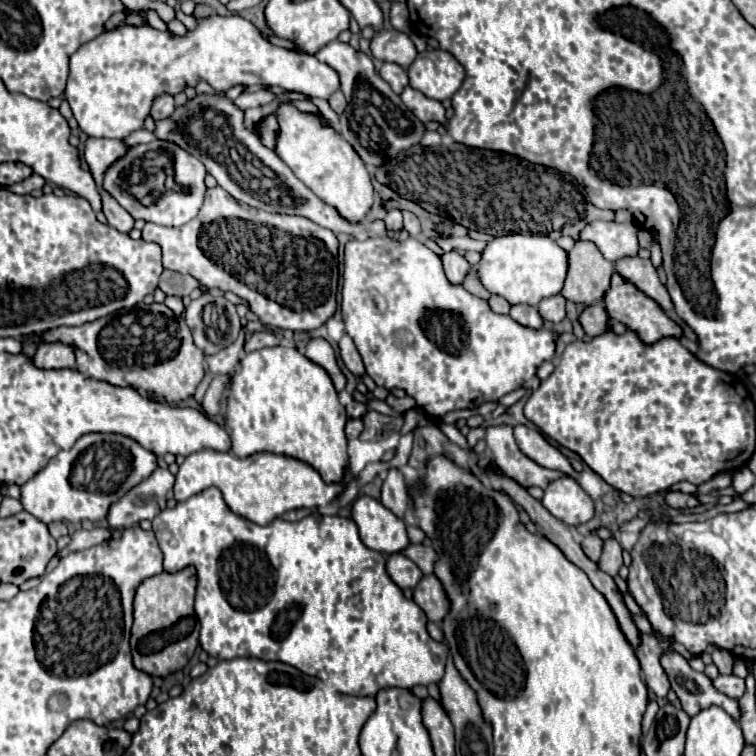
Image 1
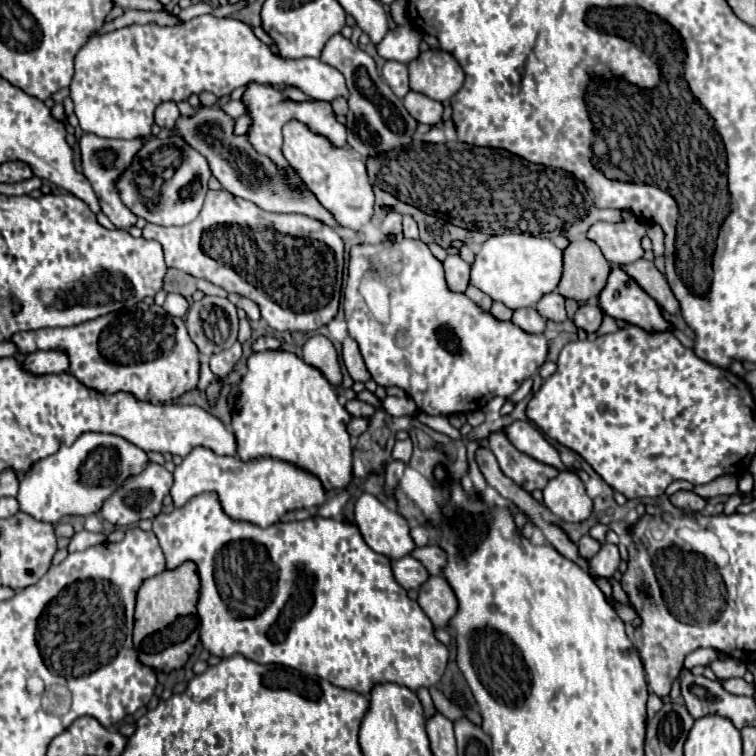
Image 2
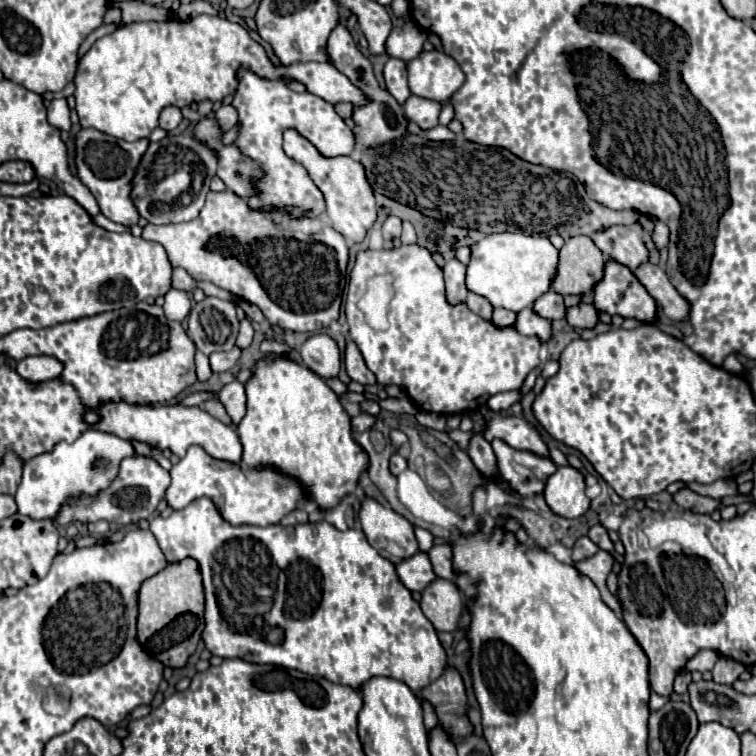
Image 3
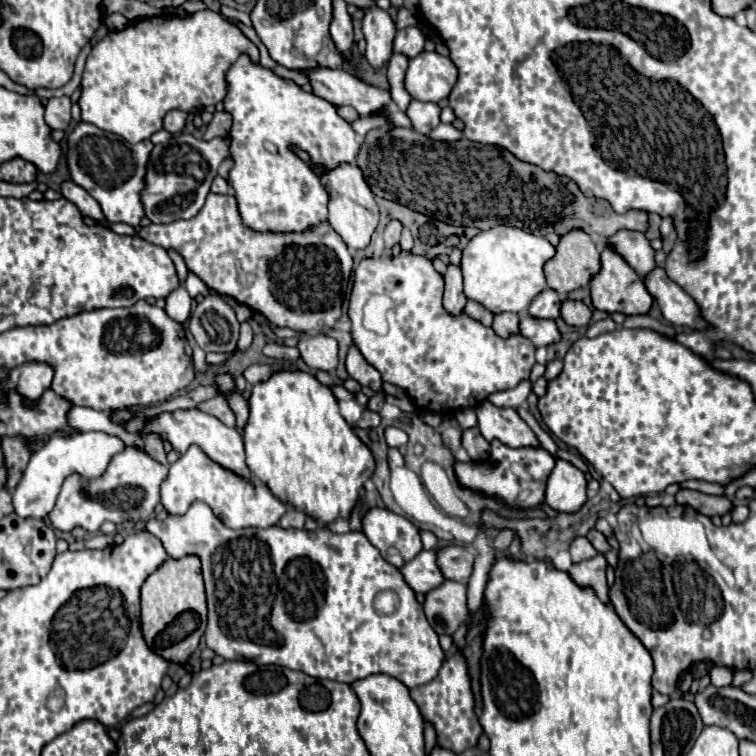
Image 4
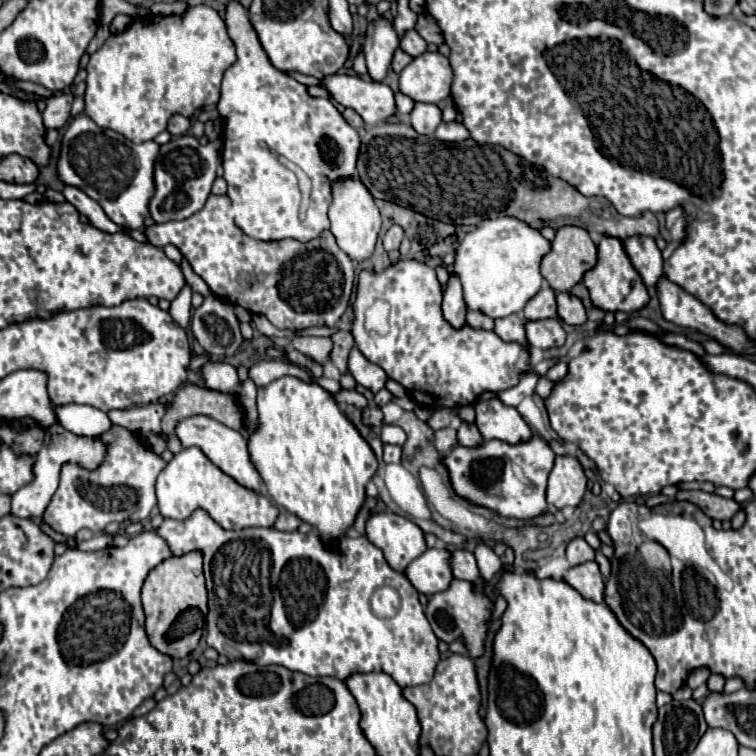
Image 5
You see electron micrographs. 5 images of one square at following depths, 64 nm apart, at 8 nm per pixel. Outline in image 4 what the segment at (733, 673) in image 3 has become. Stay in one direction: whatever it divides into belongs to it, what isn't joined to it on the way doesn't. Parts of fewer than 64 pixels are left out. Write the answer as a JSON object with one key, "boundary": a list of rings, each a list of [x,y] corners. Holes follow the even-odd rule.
{"boundary":[[[714,666],[710,670],[710,678],[714,686],[730,686],[734,678],[734,668],[730,666]]]}

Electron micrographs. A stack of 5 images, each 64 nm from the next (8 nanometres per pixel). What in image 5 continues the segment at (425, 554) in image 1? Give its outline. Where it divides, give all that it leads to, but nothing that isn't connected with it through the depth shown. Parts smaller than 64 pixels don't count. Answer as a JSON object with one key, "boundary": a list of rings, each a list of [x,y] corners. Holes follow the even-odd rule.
{"boundary":[[[462,548],[452,550],[450,568],[452,568],[452,576],[454,578],[460,578],[460,580],[468,580],[468,582],[486,586],[486,582],[482,582],[480,576],[478,576],[478,566],[476,566],[476,560],[474,560],[474,554],[472,552],[462,550]]]}

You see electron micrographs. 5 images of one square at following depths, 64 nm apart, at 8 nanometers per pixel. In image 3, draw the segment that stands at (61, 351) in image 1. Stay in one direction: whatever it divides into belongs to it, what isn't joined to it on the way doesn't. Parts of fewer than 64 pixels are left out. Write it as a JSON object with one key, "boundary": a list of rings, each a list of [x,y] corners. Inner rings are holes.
{"boundary":[[[28,356],[18,362],[16,372],[32,382],[42,382],[42,380],[52,380],[58,378],[62,372],[64,364],[56,360],[54,356]]]}

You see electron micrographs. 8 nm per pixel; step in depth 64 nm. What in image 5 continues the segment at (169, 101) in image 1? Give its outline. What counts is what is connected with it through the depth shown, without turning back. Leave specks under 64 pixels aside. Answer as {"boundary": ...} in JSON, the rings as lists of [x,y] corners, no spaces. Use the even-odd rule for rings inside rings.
{"boundary":[[[176,114],[176,116],[172,116],[172,118],[168,120],[168,132],[170,132],[172,136],[182,136],[182,134],[188,132],[188,128],[190,128],[190,120],[188,120],[186,116]]]}

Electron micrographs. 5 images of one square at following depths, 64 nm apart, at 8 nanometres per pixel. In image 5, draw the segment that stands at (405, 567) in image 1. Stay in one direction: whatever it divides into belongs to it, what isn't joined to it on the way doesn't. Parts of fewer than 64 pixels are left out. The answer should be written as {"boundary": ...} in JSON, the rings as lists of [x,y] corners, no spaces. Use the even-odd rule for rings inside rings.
{"boundary":[[[428,548],[422,556],[412,560],[412,564],[408,564],[404,574],[420,594],[432,596],[442,592],[452,580],[448,556],[450,552],[446,548]]]}

